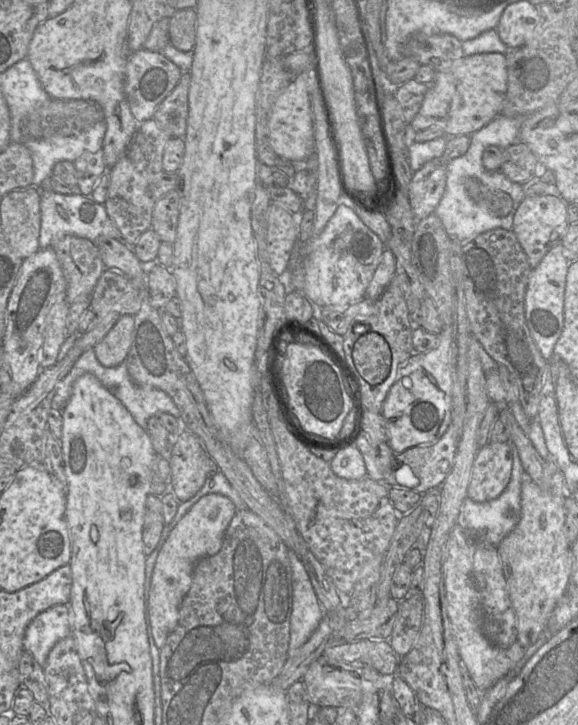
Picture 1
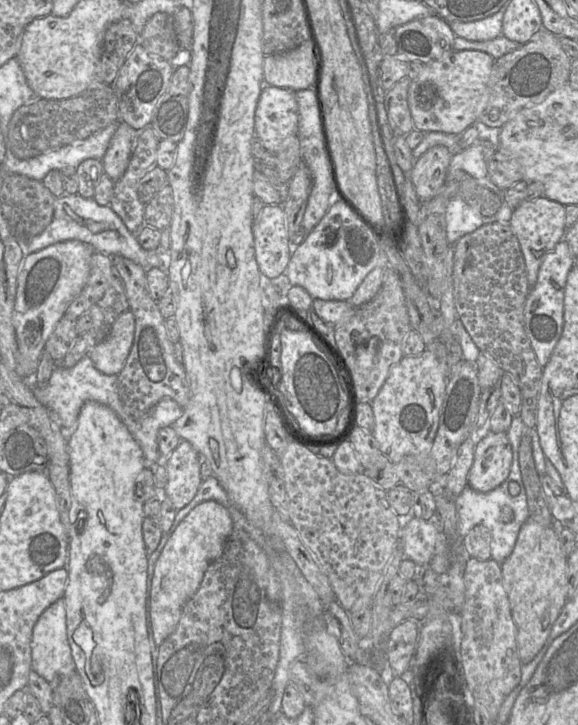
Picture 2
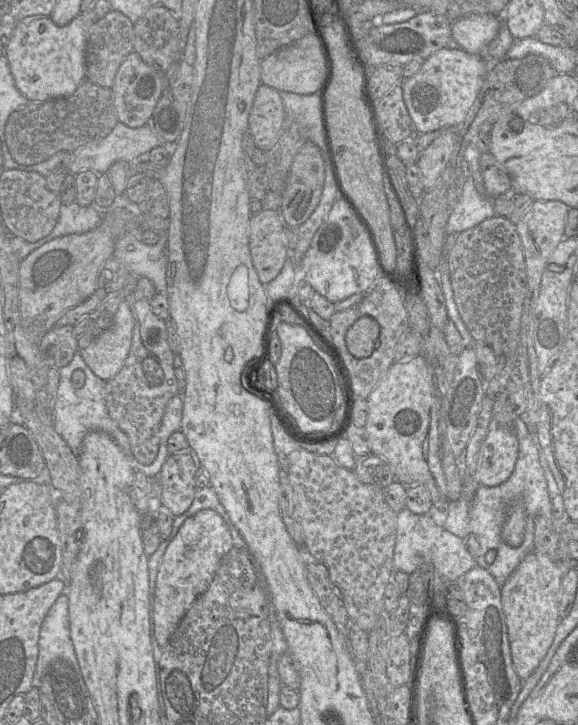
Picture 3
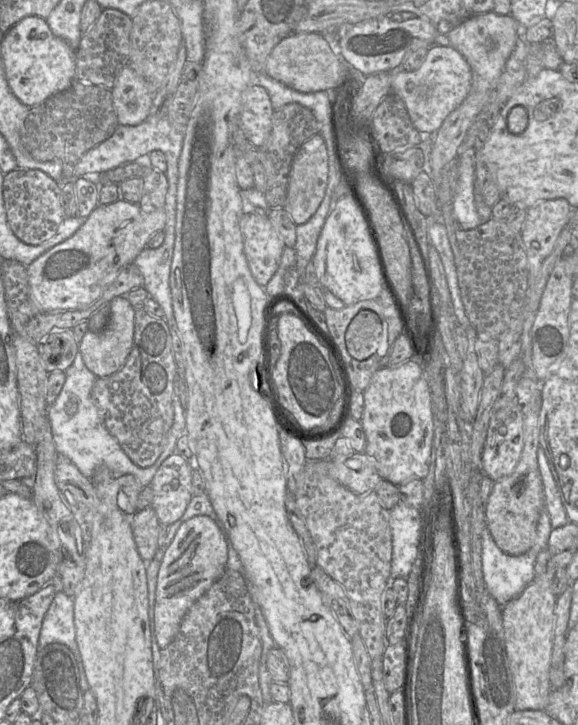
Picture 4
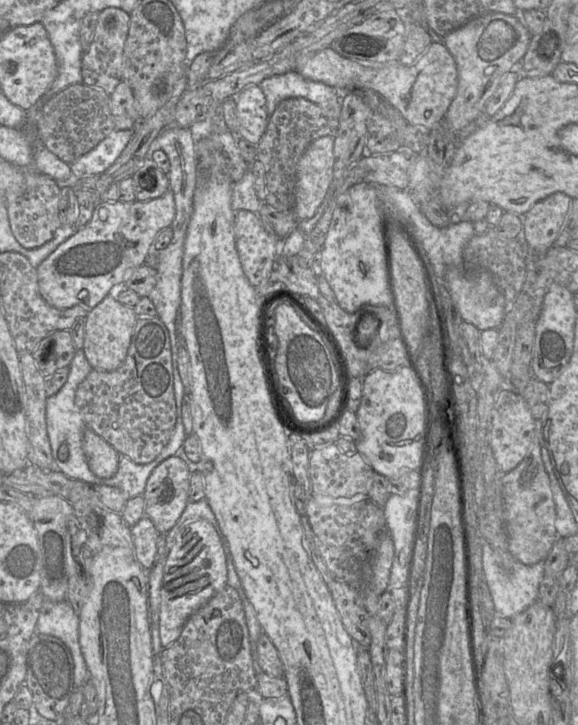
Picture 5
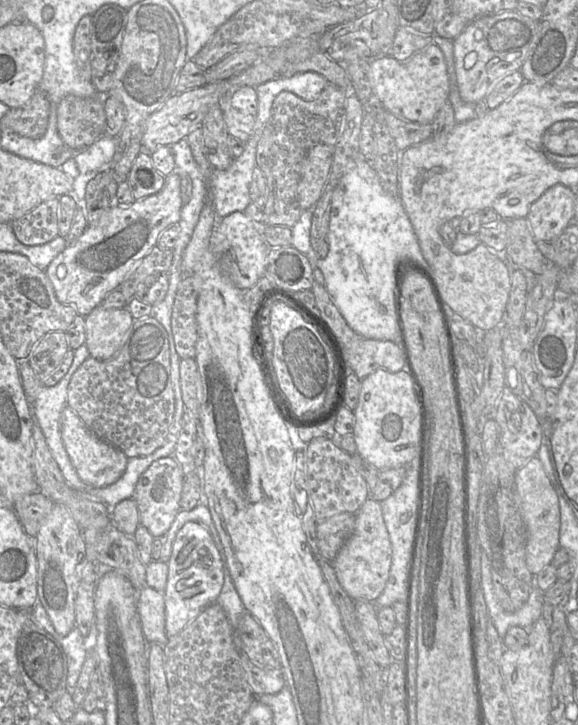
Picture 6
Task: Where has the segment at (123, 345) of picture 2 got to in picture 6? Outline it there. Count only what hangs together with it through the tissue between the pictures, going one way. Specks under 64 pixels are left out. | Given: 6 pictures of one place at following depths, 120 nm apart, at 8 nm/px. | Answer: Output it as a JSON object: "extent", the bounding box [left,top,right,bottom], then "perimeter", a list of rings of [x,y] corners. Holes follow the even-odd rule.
{"extent":[85,307,134,360],"perimeter":[[[95,307],[85,318],[86,341],[90,357],[109,360],[122,348],[134,319],[127,308]]]}

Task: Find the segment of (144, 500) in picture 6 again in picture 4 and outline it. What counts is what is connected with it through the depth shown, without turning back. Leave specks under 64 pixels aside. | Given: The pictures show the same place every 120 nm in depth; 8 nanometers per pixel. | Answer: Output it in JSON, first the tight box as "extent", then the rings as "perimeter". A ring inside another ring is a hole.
{"extent":[150,453,193,525],"perimeter":[[[178,453],[171,454],[163,461],[150,484],[153,490],[151,507],[154,509],[159,522],[171,525],[183,516],[193,497],[192,473],[193,468],[190,461]]]}

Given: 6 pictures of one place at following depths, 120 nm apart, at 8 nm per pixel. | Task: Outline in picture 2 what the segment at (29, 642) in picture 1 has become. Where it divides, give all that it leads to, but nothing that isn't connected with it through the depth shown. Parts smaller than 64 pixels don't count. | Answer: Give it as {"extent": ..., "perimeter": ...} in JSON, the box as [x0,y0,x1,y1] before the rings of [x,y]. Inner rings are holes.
{"extent":[31,597,76,683],"perimeter":[[[64,597],[38,618],[31,638],[32,670],[48,683],[76,671],[67,637]]]}

